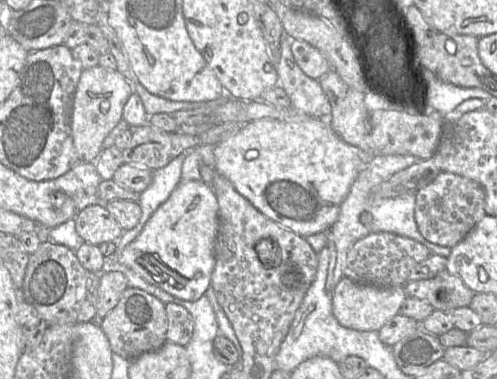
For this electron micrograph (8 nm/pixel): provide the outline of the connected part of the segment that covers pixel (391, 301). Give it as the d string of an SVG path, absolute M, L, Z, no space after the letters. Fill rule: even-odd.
M344 276L337 284L332 309L337 321L344 327L357 331L379 331L390 319L400 313L407 297L404 287L378 288L358 284Z

